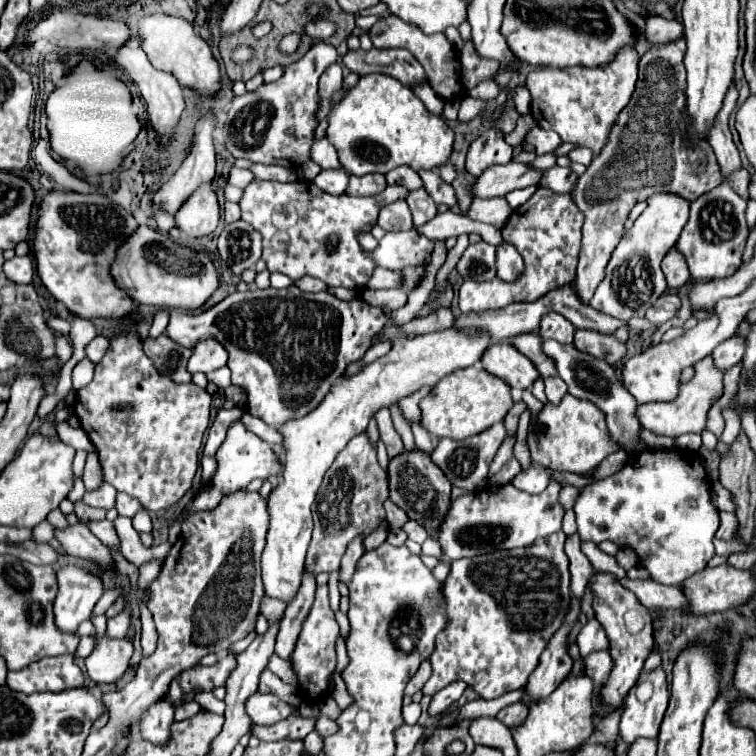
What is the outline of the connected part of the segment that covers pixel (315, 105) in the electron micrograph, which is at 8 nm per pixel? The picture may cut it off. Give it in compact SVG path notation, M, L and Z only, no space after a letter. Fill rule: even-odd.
M320 41L302 59L288 65L278 81L234 97L224 123L224 145L232 157L288 169L298 169L310 161L310 147L316 139L314 131L318 127L320 111L318 79L336 57L336 49L330 43Z

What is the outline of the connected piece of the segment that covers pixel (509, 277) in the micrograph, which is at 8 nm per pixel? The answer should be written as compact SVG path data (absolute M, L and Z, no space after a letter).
M504 243L502 247L496 249L496 267L498 267L498 279L506 281L506 283L512 283L516 281L522 271L524 271L524 261L520 257L520 253L510 245L510 243Z

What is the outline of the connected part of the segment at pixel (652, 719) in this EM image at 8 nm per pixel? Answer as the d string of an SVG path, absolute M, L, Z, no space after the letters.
M662 667L650 673L644 671L638 683L642 681L652 683L652 697L642 703L636 699L636 687L630 689L626 697L626 709L620 721L620 737L628 745L632 745L638 737L650 737L650 739L658 737L660 723L668 707L668 685L666 685L666 673L662 671Z

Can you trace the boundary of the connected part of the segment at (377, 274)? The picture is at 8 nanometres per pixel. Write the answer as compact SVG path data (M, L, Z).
M378 267L370 279L368 289L394 289L394 287L402 287L404 275L402 271L388 271L384 267Z

